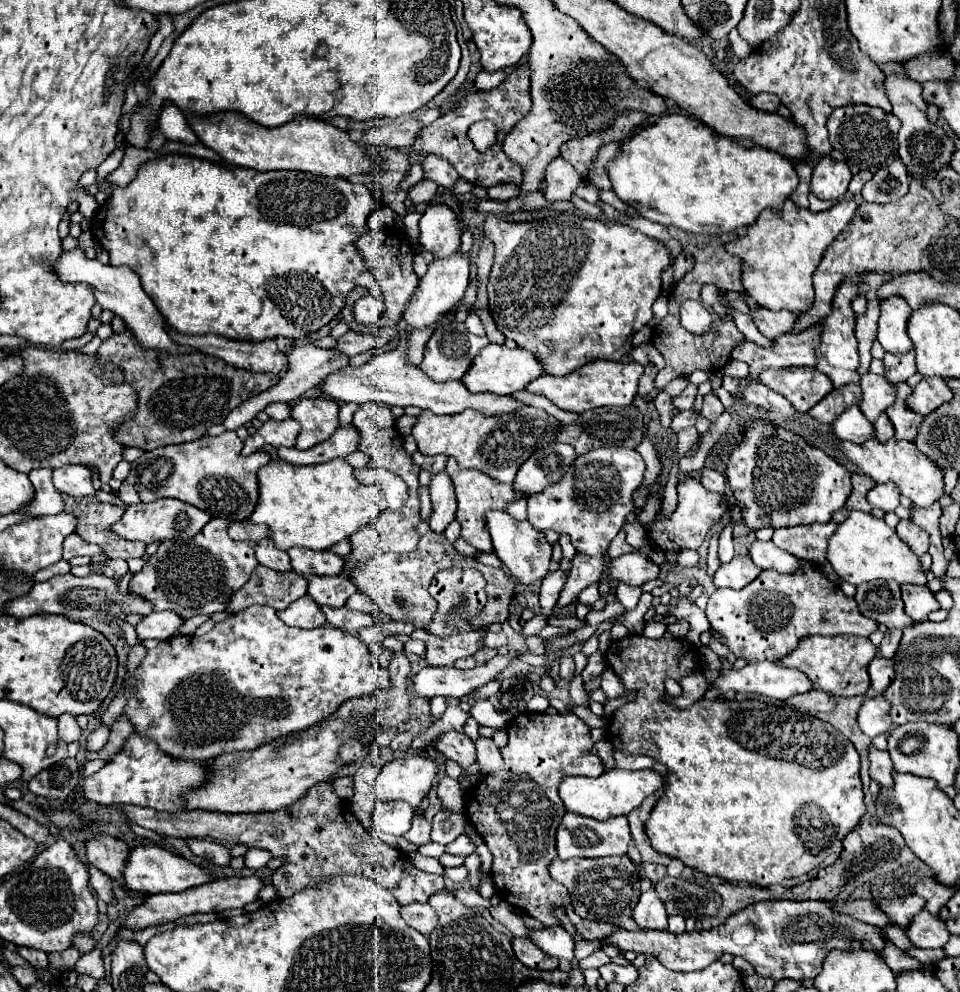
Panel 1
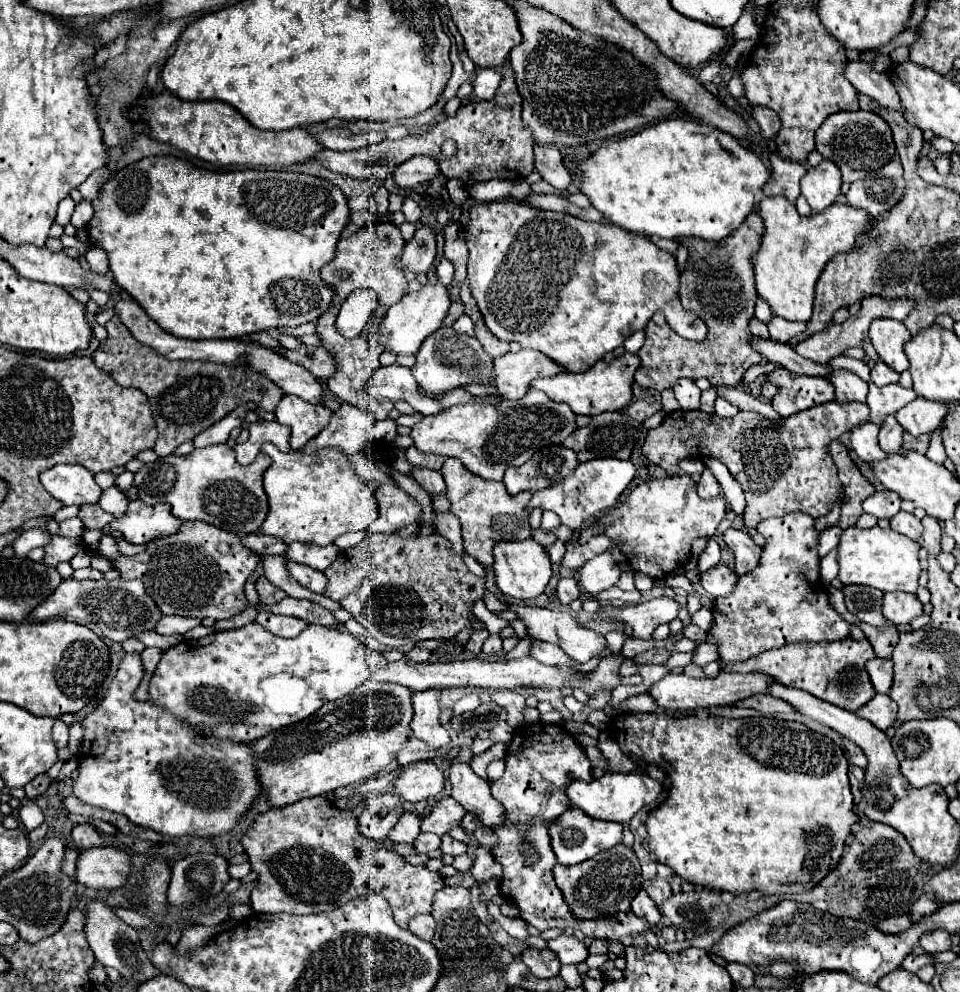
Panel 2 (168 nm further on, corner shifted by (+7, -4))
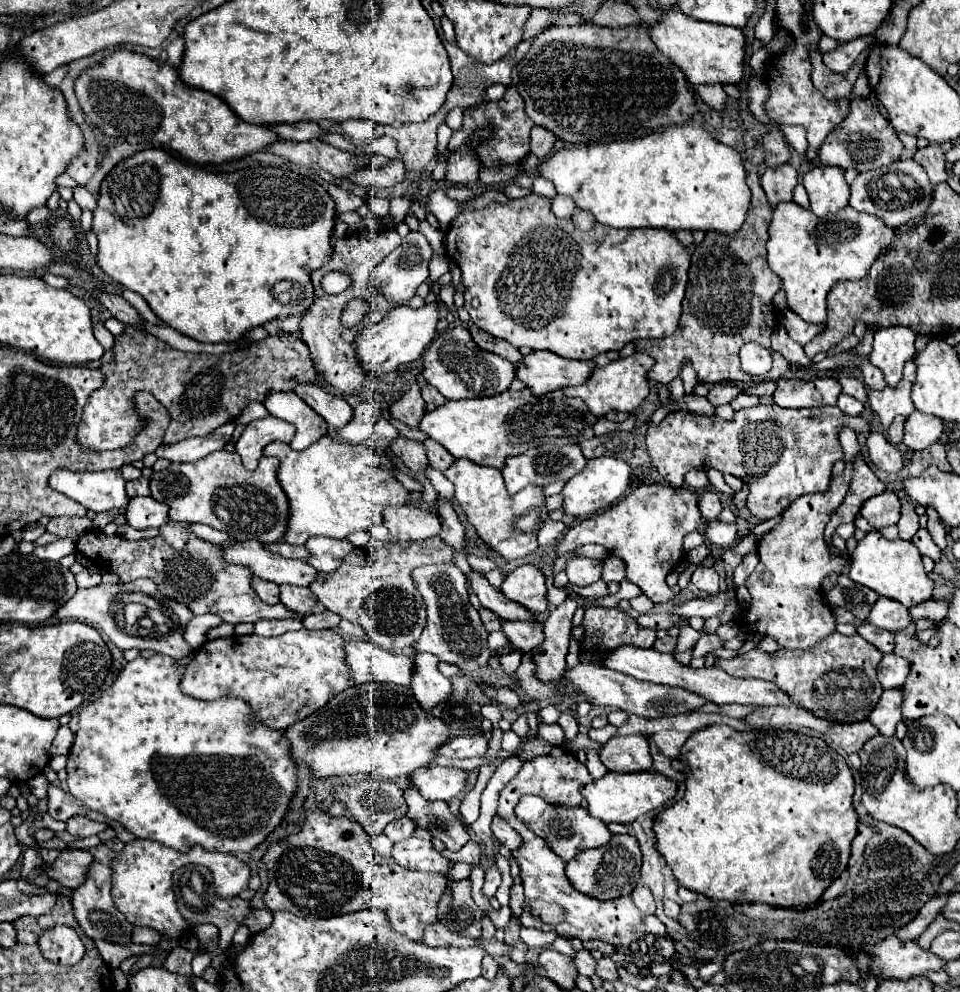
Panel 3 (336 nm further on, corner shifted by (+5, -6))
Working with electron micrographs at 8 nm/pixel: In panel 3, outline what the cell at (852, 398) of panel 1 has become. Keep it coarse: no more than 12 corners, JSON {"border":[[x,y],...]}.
{"border":[[759,404],[733,414],[671,412],[647,424],[659,474],[693,468],[749,486],[759,520],[827,490],[837,406]]}

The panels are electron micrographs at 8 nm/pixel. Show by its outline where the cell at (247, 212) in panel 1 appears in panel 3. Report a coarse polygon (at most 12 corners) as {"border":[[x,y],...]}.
{"border":[[161,148],[101,182],[97,264],[197,342],[305,314],[335,202]]}

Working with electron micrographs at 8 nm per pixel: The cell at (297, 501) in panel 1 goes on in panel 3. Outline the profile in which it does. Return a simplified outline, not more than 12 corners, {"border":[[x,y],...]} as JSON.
{"border":[[271,442],[285,542],[347,538],[409,492],[365,444]]}

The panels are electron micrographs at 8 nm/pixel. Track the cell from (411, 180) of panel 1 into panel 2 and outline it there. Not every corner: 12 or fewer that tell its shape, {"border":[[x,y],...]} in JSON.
{"border":[[381,186],[375,194],[377,214],[387,212],[389,190]]}

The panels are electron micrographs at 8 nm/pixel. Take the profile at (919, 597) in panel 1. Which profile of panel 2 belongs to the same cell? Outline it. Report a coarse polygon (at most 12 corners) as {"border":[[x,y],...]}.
{"border":[[887,592],[885,618],[897,626],[923,614],[915,594]]}

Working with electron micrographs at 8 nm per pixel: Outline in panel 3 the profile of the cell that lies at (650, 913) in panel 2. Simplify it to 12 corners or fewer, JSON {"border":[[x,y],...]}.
{"border":[[635,886],[631,896],[645,914],[655,912],[655,900],[647,886]]}

